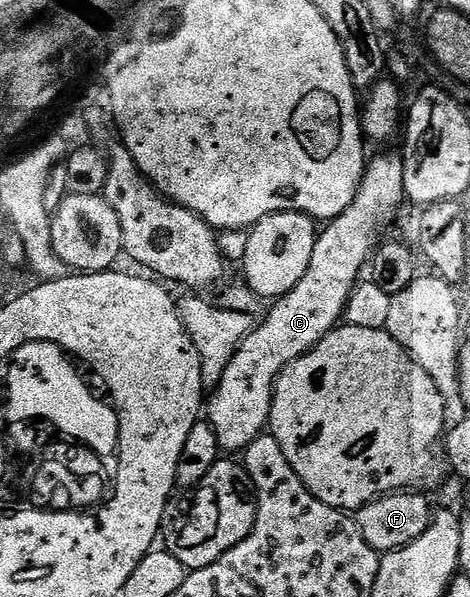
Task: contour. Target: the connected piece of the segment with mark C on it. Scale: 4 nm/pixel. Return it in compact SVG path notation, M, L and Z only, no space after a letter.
M398 154L395 155L379 155L375 160L366 164L363 172L363 180L359 186L359 192L357 197L353 201L353 205L349 205L349 209L345 209L345 213L341 213L336 219L330 220L326 224L327 227L318 232L315 236L315 244L313 245L313 261L309 261L309 269L305 269L305 277L301 277L301 281L297 281L297 285L289 294L284 296L282 299L276 302L275 307L272 308L266 316L261 319L261 322L254 328L250 334L243 339L243 343L240 344L235 356L231 359L228 364L224 375L217 386L214 388L215 391L210 392L209 402L205 407L205 415L209 420L211 427L217 433L217 439L219 441L220 448L227 453L235 453L231 451L239 451L239 453L246 452L247 446L254 441L259 435L264 434L265 428L268 426L271 417L271 399L275 396L275 380L279 378L279 374L290 365L293 361L297 361L297 357L301 357L305 353L309 353L316 345L330 333L335 330L336 327L340 326L341 320L344 318L347 310L347 303L350 301L351 295L354 293L357 286L359 286L361 280L359 274L361 273L362 266L369 262L374 256L377 248L384 242L385 236L383 234L387 231L387 226L394 221L399 215L399 210L402 209L403 203L405 204L405 185L403 184L403 160Z

